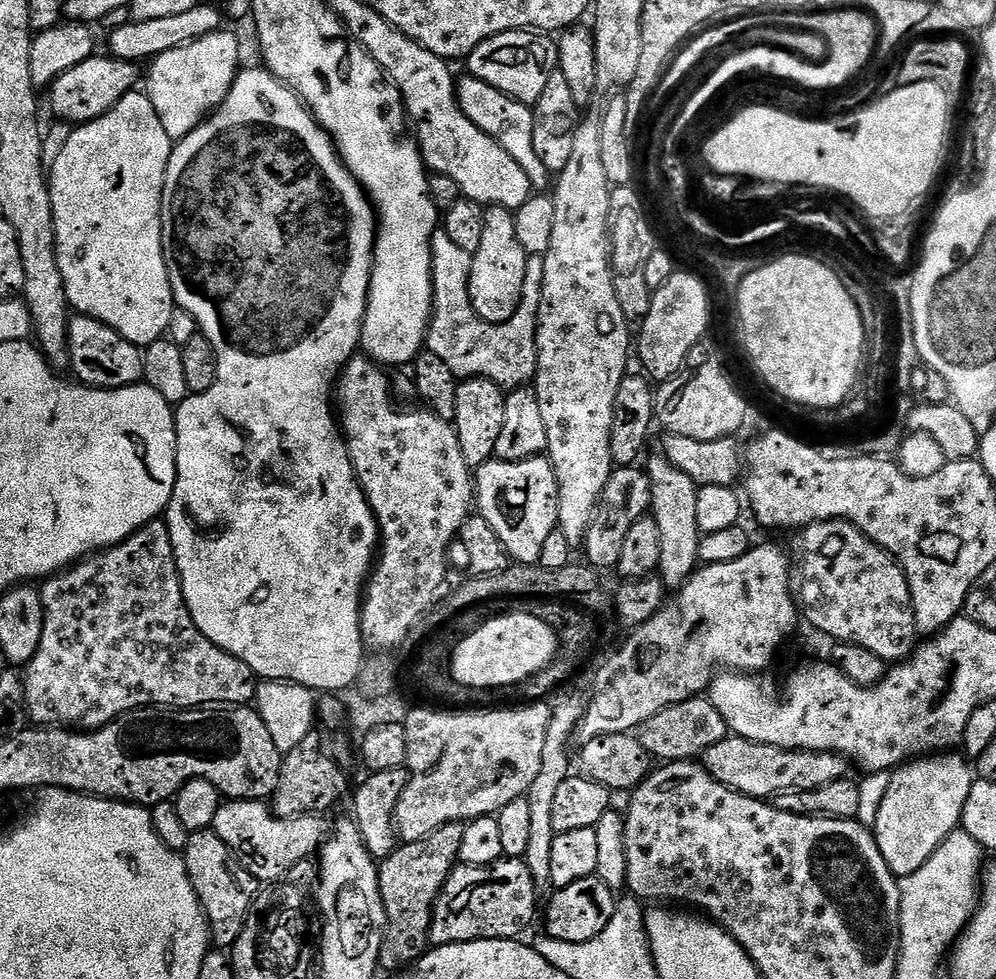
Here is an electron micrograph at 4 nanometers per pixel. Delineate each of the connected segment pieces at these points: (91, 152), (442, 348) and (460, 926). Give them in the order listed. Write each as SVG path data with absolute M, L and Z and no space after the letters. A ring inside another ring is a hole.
M133 90L126 93L106 114L102 114L89 124L81 124L71 129L72 133L64 140L60 153L51 157L50 171L46 179L50 190L50 202L54 210L54 230L56 231L56 257L58 258L58 270L62 274L62 282L66 290L66 298L69 305L79 315L89 316L122 334L122 338L129 340L131 344L143 350L155 340L165 339L170 326L170 314L174 307L172 287L166 270L166 258L162 250L162 222L160 211L162 210L162 190L166 182L166 170L172 157L174 141L162 130L162 121L158 119L158 110L154 110L154 102L143 91Z
M437 230L432 236L432 323L428 325L428 338L426 341L427 351L438 354L438 358L442 358L442 362L446 362L446 366L450 366L450 370L454 370L454 374L460 380L473 380L474 378L486 378L490 382L494 382L505 390L513 388L522 388L531 385L536 378L536 319L538 318L538 310L542 302L542 286L544 285L544 257L543 256L529 256L528 265L526 266L526 286L522 294L522 302L520 309L514 314L514 318L510 318L504 324L491 324L483 320L479 314L474 310L474 306L470 302L470 290L468 283L470 282L470 270L472 269L472 253L466 250L461 250L455 244L450 234L446 234L443 230Z
M501 858L486 866L470 866L460 864L450 874L450 878L442 886L432 911L432 925L430 934L431 943L461 944L475 940L515 940L523 937L523 932L532 924L532 919L537 919L536 895L538 889L534 878L530 874L528 864L522 858Z

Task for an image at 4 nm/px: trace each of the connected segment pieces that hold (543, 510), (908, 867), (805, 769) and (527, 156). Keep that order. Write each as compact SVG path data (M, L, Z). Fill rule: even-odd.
M547 455L535 456L522 462L506 462L495 458L488 460L474 472L474 504L478 514L490 522L490 530L498 534L502 546L507 550L509 557L517 564L539 564L542 554L542 545L550 534L557 531L560 519L558 518L558 478L554 474L552 464Z
M948 752L909 761L893 771L872 833L897 878L918 870L937 846L959 827L970 786L976 779L973 767L971 770L967 762L970 763L961 753Z
M729 734L722 742L716 742L706 750L702 757L704 769L722 786L726 786L732 792L743 796L749 796L755 800L771 801L777 796L783 796L786 792L805 792L806 790L818 790L822 786L830 786L830 782L838 782L849 775L849 761L843 756L837 756L835 752L811 752L810 750L794 750L793 748L779 748L762 742L747 740L735 734Z
M464 74L464 77L461 75L457 79L456 97L462 106L462 114L466 114L466 118L470 118L470 122L474 122L474 126L478 126L478 130L482 130L490 138L494 138L494 142L498 142L498 146L502 146L502 150L506 150L506 154L510 154L510 158L514 158L514 162L518 162L518 166L522 166L533 189L547 189L544 188L547 184L549 187L550 173L546 170L546 166L542 166L538 154L534 154L536 113L529 105L502 94L502 90L494 90L494 86L490 86L490 82L482 82L482 78L474 78L471 74Z

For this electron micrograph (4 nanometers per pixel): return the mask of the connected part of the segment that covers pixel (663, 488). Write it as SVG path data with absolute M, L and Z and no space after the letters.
M662 454L647 457L646 471L652 487L652 506L650 515L658 522L658 535L661 537L660 566L658 579L665 589L679 590L692 579L700 564L700 538L698 530L697 503L698 485L687 474L682 474Z

